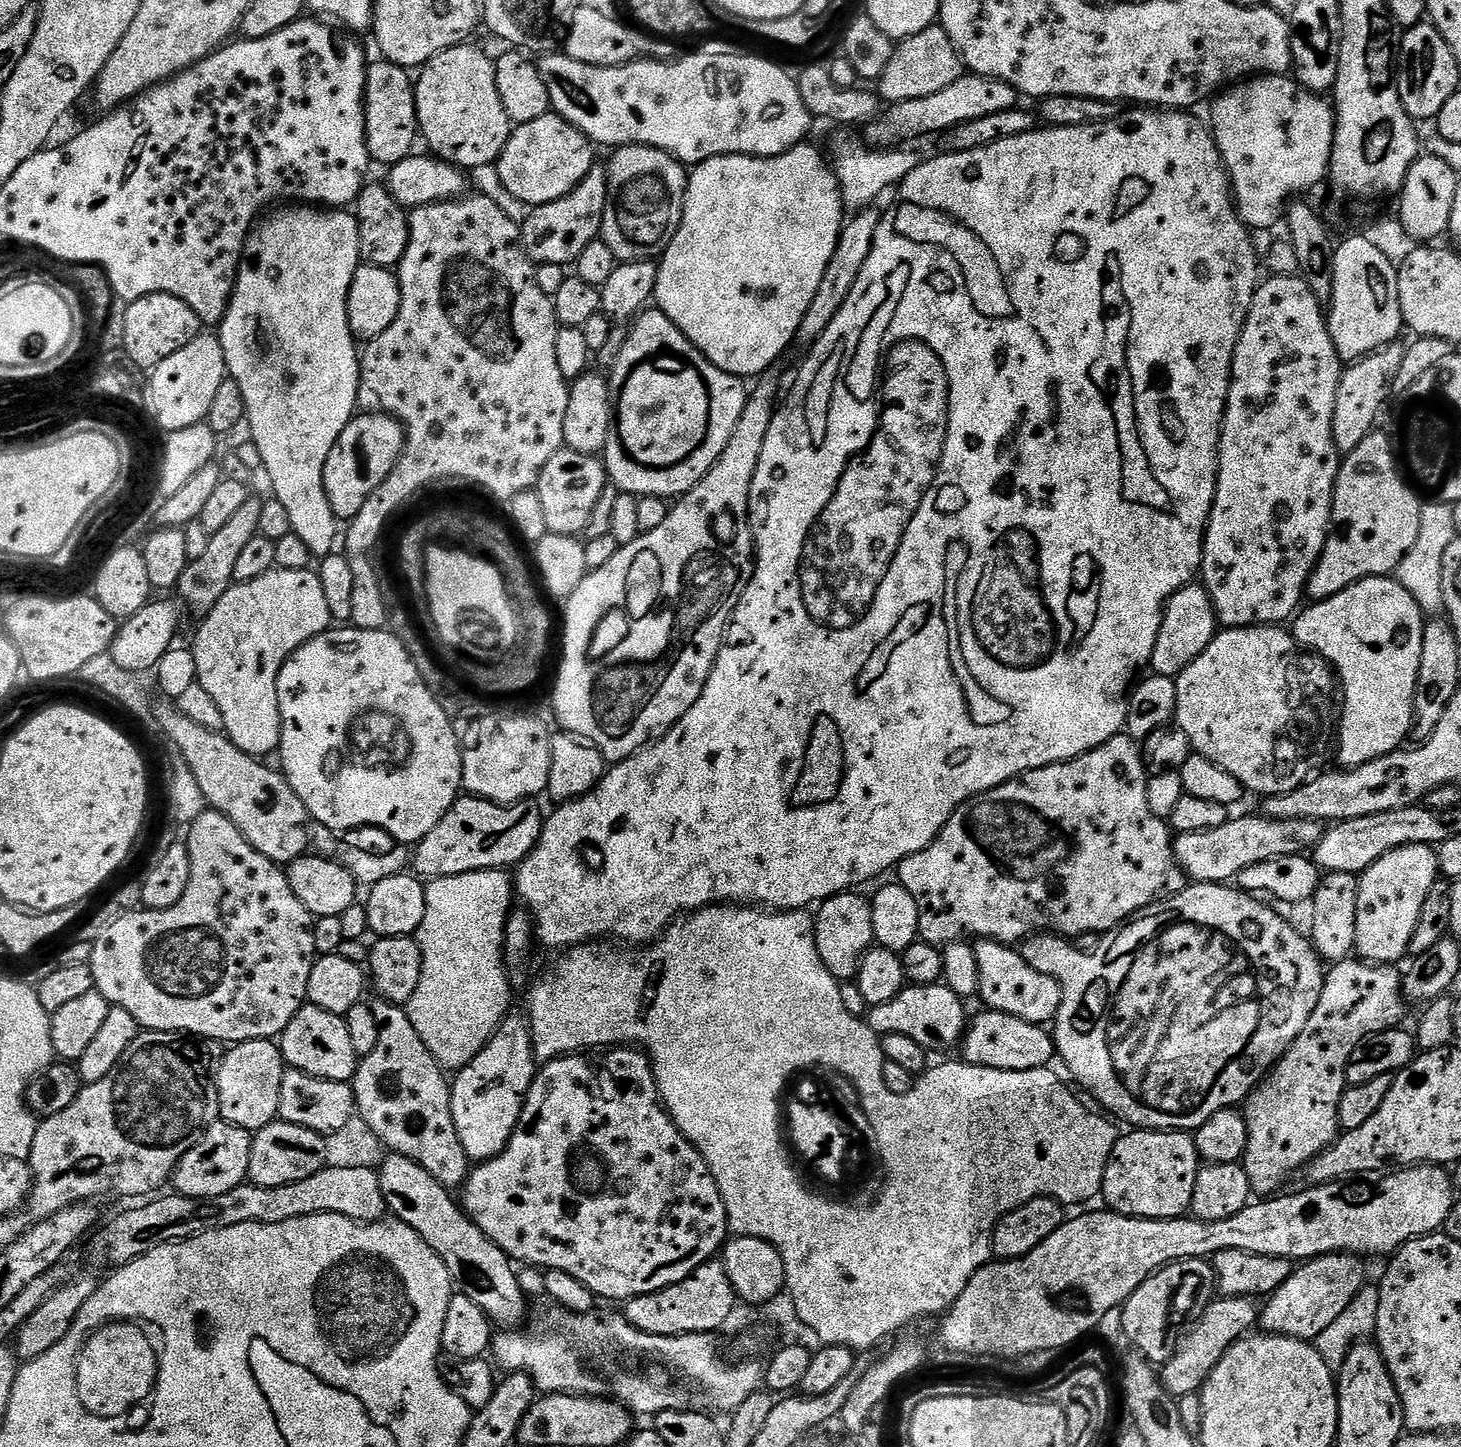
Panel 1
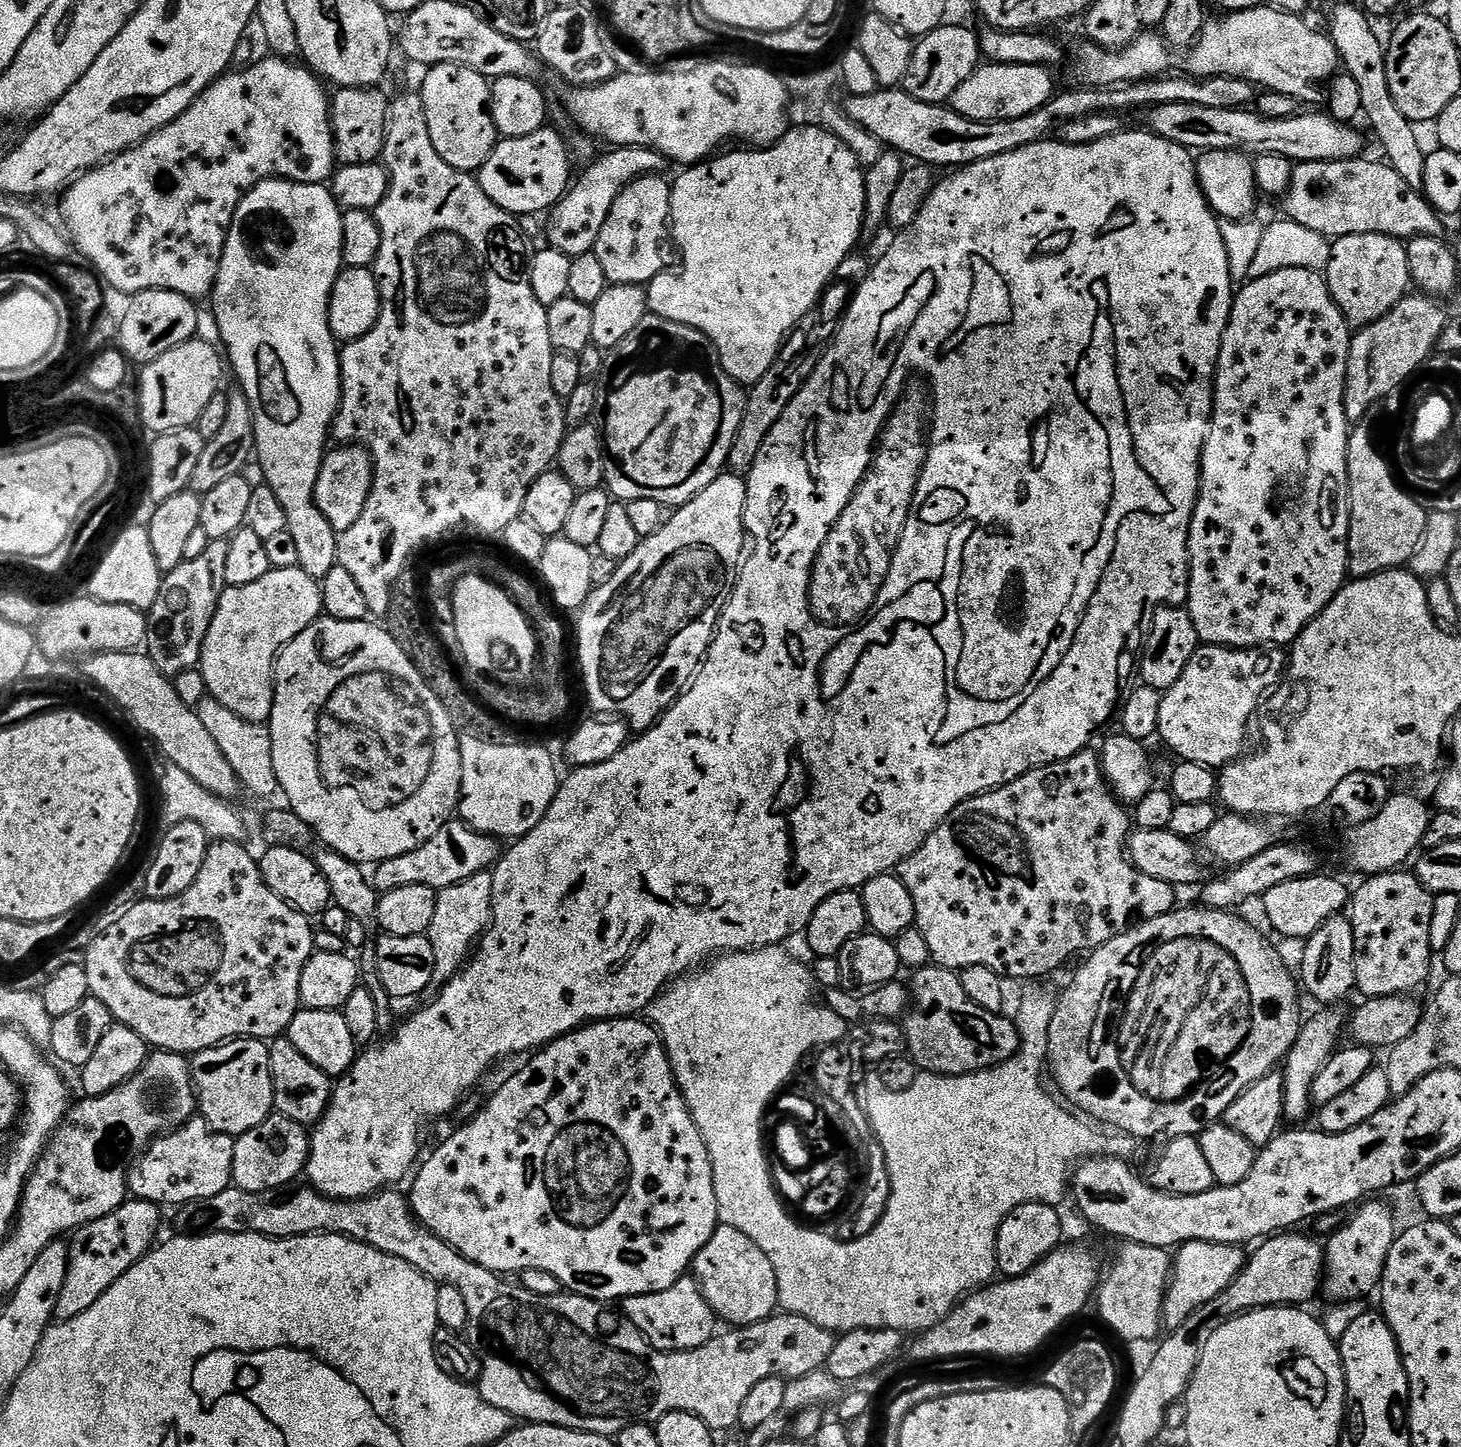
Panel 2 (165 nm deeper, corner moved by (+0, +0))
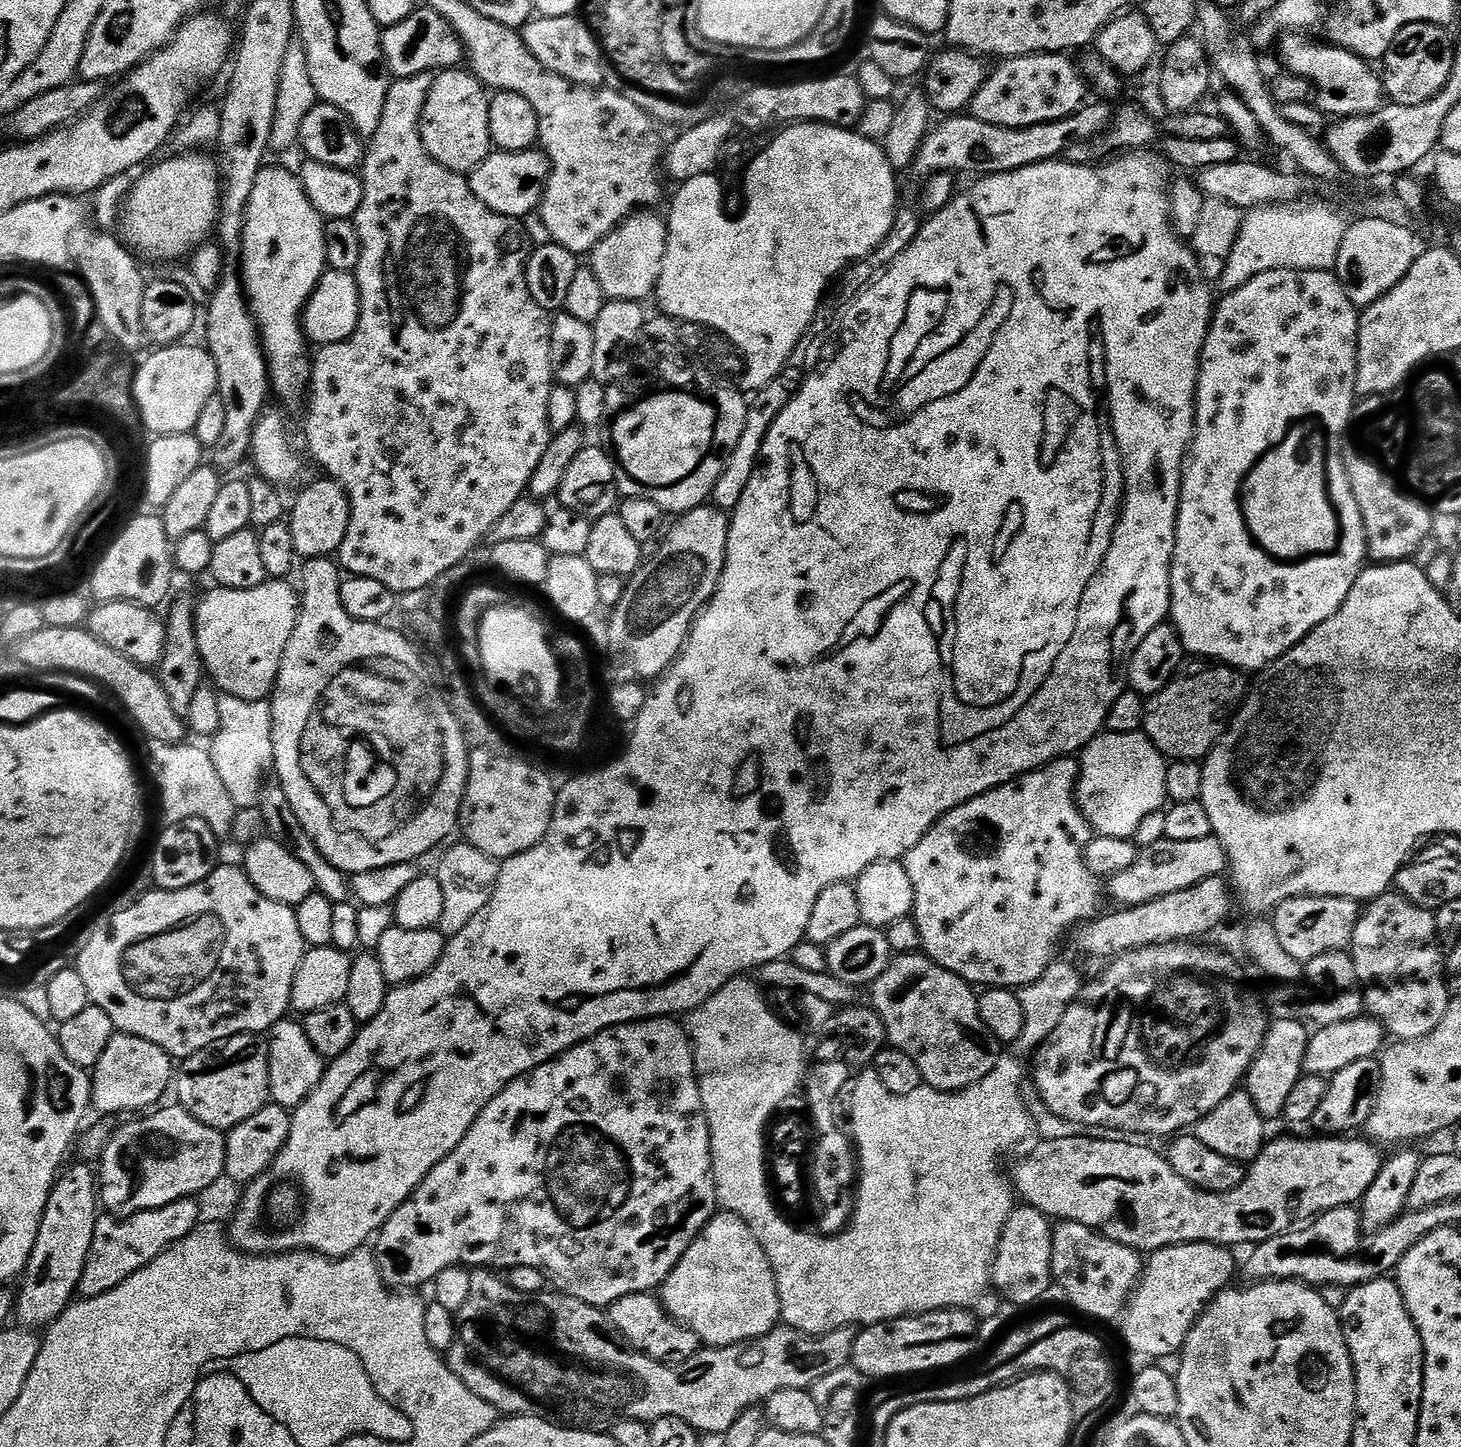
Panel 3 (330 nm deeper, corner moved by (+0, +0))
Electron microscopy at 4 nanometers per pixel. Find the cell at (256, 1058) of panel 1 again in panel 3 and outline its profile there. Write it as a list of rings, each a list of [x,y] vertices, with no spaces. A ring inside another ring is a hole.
[[[249,1034],[235,1036],[224,1040],[221,1044],[213,1044],[210,1048],[203,1048],[198,1054],[188,1057],[175,1069],[174,1093],[178,1099],[179,1107],[185,1108],[191,1116],[198,1118],[211,1128],[227,1134],[231,1128],[246,1122],[262,1110],[262,1106],[270,1103],[270,1066],[268,1065],[268,1042],[263,1035]]]

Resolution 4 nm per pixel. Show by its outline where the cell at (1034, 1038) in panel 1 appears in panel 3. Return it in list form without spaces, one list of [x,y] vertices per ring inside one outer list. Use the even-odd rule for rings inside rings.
[[[900,954],[888,963],[888,969],[871,984],[870,992],[870,1006],[878,1018],[882,1018],[887,1043],[902,1050],[902,1054],[907,1054],[916,1063],[918,1074],[922,1074],[927,1087],[936,1088],[939,1092],[960,1092],[986,1078],[986,1074],[997,1071],[998,1044],[978,1014],[977,993],[973,985],[950,974],[950,970],[938,966],[923,954]]]

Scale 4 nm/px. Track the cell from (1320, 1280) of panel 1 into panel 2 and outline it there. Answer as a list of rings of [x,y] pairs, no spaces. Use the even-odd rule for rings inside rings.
[[[1372,1198],[1364,1203],[1361,1203],[1356,1209],[1356,1214],[1344,1225],[1340,1230],[1335,1229],[1330,1235],[1330,1239],[1325,1243],[1325,1275],[1322,1281],[1322,1292],[1323,1295],[1327,1295],[1333,1303],[1344,1303],[1350,1300],[1358,1300],[1368,1297],[1367,1295],[1372,1293],[1372,1295],[1379,1289],[1381,1276],[1385,1270],[1386,1258],[1389,1257],[1390,1254],[1390,1247],[1393,1245],[1393,1242],[1396,1240],[1398,1235],[1398,1227],[1396,1228],[1396,1224],[1394,1222],[1394,1214],[1390,1210],[1389,1206],[1378,1201],[1378,1198]]]

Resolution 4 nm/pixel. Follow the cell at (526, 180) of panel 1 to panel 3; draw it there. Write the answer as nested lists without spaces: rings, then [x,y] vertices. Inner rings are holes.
[[[493,150],[468,176],[474,194],[490,210],[503,216],[523,218],[540,207],[552,164],[540,150],[501,152]]]

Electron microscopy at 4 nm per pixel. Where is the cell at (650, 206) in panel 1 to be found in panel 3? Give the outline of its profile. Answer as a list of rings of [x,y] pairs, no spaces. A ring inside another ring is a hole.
[[[640,210],[618,225],[590,254],[590,267],[608,300],[647,301],[655,293],[662,274],[662,258],[666,258],[668,225],[663,215]]]

